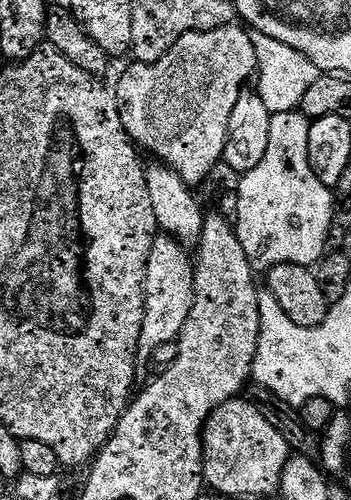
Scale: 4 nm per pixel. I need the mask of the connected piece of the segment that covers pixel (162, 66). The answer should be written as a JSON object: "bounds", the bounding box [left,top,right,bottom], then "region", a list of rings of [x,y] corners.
{"bounds":[114,24,257,187],"region":[[[239,24],[223,25],[217,29],[210,31],[202,31],[201,33],[187,33],[182,35],[182,39],[178,39],[178,43],[174,43],[174,47],[170,47],[170,51],[166,51],[166,55],[162,55],[162,59],[158,59],[154,63],[147,65],[141,61],[132,63],[132,66],[125,71],[120,77],[120,82],[114,85],[114,96],[120,106],[120,118],[124,124],[124,129],[128,132],[129,137],[141,150],[144,149],[148,153],[153,153],[155,160],[162,165],[169,165],[175,173],[180,176],[189,187],[197,187],[205,180],[211,178],[213,169],[221,164],[224,148],[226,147],[226,139],[230,131],[230,115],[234,115],[234,103],[238,103],[238,99],[244,92],[248,80],[257,76],[256,68],[256,52],[254,51],[254,43],[252,42],[252,33],[247,28],[241,27]]]}

